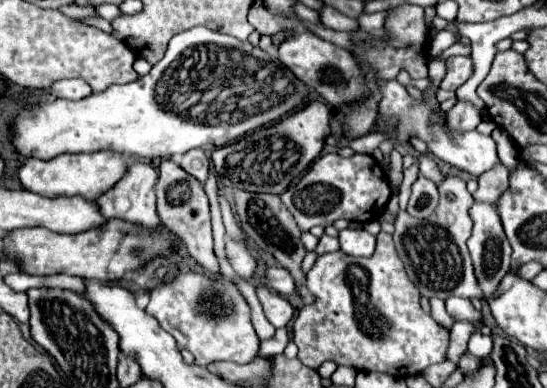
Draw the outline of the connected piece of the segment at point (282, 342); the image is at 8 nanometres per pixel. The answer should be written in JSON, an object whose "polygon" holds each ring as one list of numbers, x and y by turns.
{"polygon":[[277,329,275,335,271,339,260,341,259,356,267,358,283,353,289,341,290,334,287,329]]}

